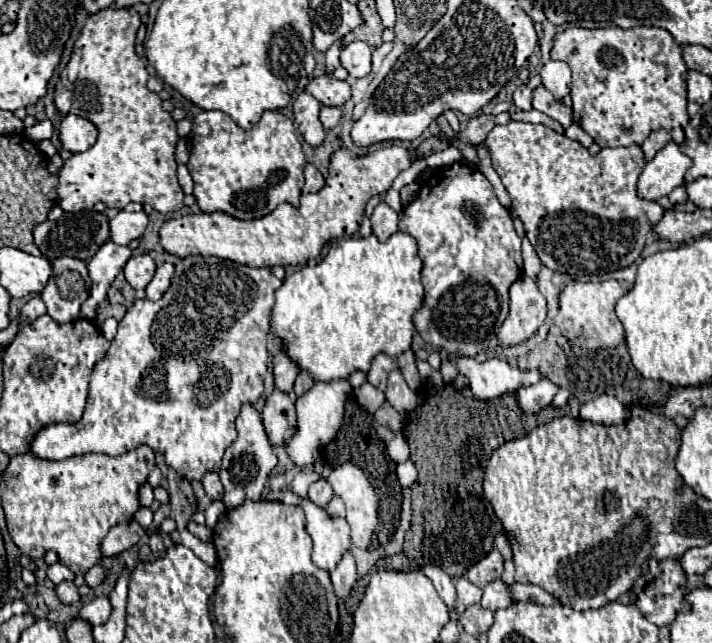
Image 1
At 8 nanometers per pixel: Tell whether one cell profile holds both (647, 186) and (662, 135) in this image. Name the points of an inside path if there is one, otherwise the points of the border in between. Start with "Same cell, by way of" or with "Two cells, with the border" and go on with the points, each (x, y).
Two cells, with the border (647, 162), (652, 161), (652, 159), (654, 159), (654, 157), (656, 156), (656, 153), (658, 153), (660, 149), (663, 149), (672, 140)

